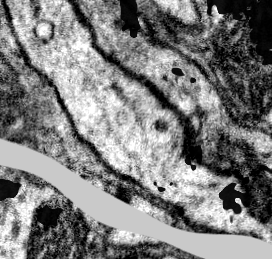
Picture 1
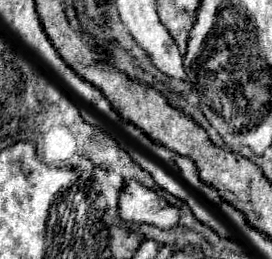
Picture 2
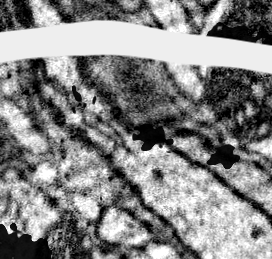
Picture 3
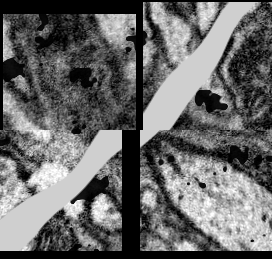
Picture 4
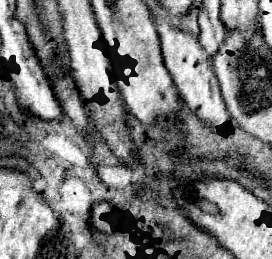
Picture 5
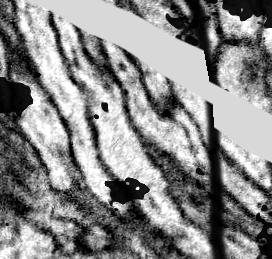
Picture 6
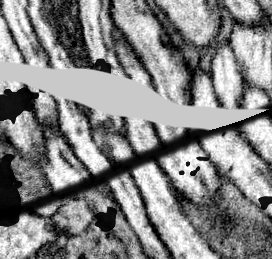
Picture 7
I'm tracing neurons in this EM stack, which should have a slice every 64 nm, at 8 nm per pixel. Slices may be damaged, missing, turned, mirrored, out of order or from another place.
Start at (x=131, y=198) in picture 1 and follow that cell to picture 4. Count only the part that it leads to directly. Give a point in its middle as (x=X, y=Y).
(x=102, y=210)

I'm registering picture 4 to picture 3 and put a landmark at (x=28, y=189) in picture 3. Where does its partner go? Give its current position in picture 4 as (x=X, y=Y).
(x=8, y=159)

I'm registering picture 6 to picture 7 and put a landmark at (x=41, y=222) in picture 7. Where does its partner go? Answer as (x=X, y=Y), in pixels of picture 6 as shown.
(x=45, y=249)

